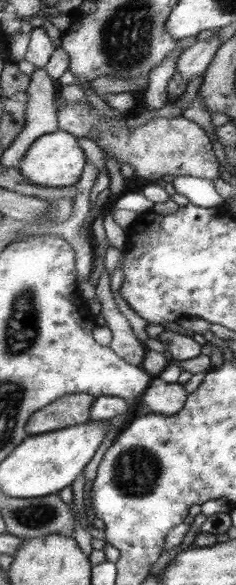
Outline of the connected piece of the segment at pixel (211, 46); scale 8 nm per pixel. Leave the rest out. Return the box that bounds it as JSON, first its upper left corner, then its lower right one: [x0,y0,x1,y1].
[175,31,220,80]

